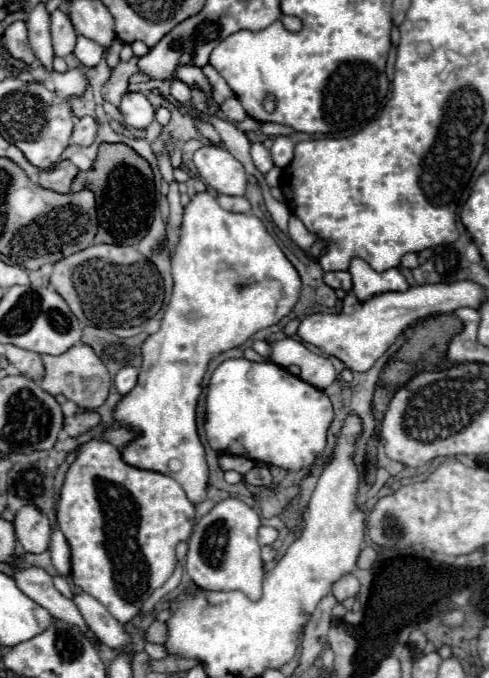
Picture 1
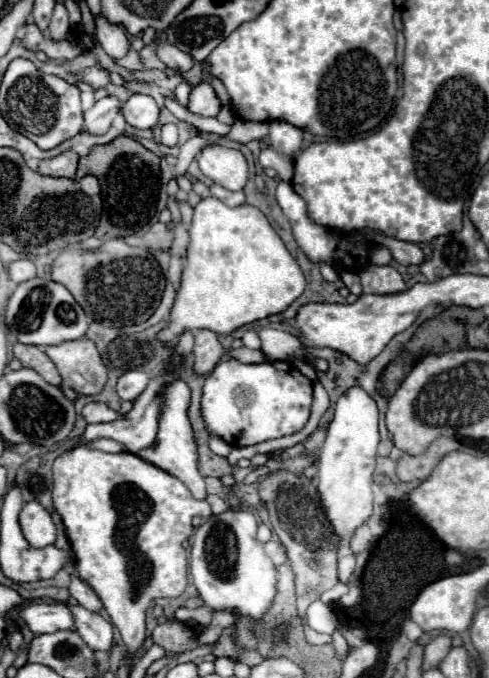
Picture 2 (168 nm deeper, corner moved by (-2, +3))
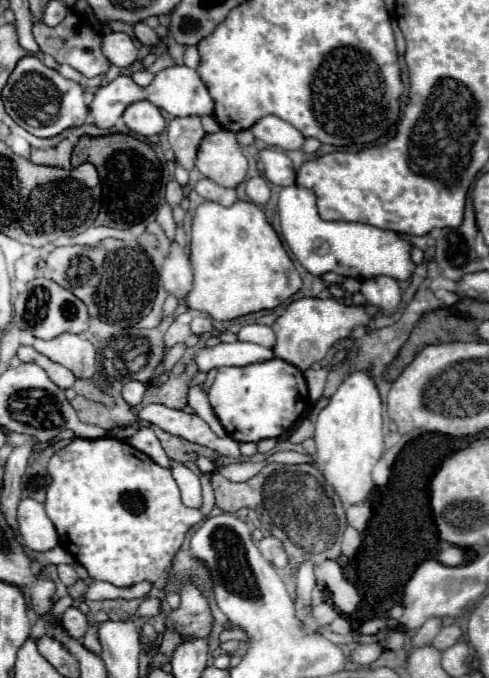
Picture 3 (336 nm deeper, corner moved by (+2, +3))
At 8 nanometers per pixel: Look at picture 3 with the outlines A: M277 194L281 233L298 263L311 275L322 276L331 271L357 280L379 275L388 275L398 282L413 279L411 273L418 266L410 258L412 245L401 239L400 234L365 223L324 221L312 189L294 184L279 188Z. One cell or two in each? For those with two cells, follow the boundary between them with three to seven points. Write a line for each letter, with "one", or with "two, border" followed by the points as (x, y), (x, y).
A: one

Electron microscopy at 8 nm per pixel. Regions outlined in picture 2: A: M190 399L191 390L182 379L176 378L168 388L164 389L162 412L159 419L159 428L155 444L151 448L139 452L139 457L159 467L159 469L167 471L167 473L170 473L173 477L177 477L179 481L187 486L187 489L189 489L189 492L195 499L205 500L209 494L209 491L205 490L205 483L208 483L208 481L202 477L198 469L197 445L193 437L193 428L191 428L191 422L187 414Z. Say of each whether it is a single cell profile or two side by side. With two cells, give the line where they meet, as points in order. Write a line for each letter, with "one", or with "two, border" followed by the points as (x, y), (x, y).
A: one

